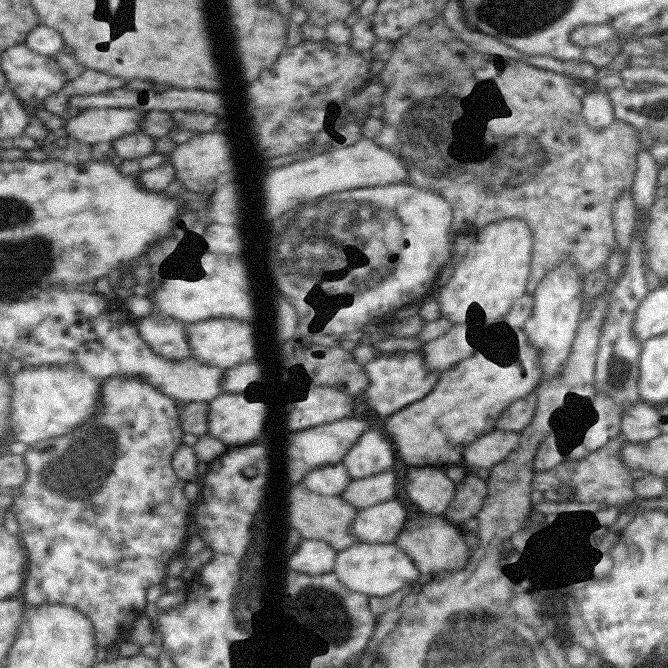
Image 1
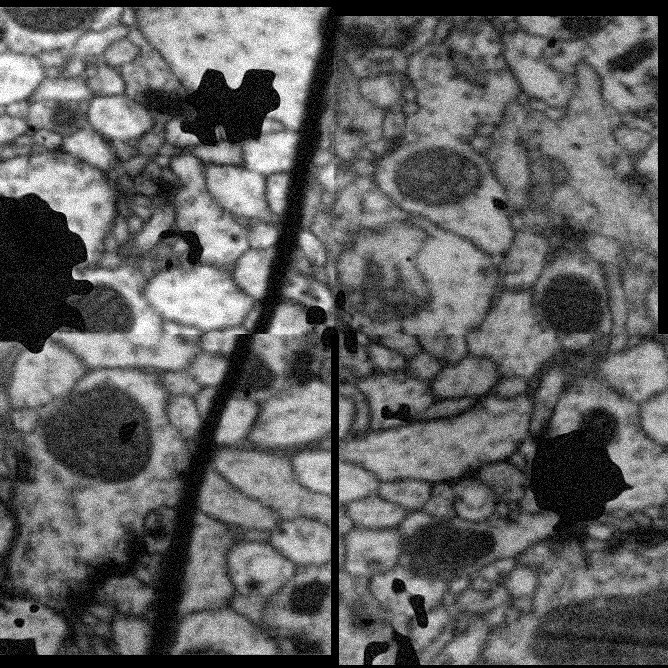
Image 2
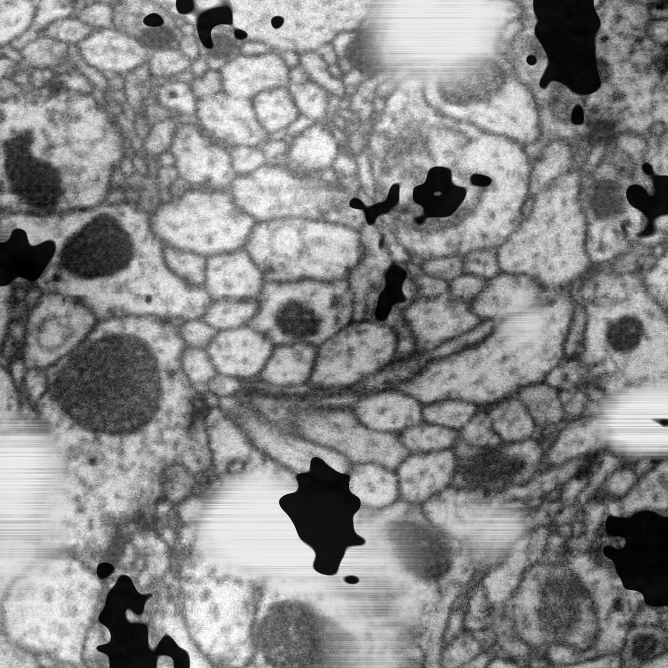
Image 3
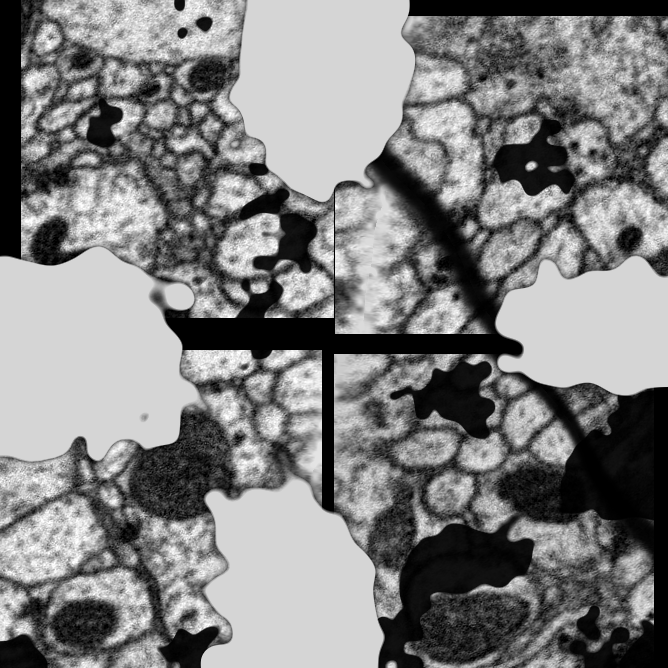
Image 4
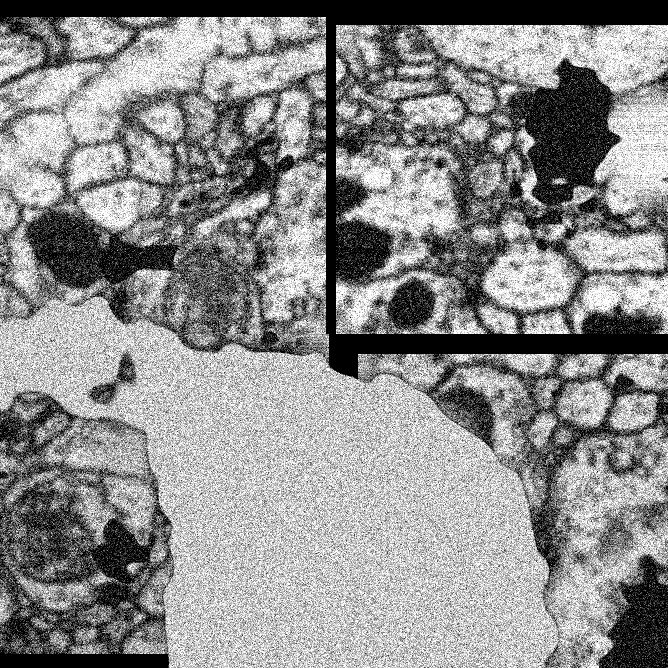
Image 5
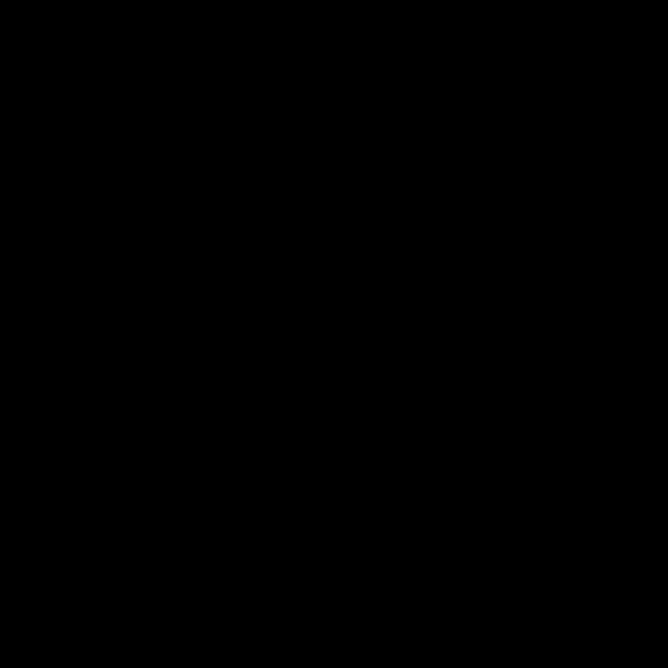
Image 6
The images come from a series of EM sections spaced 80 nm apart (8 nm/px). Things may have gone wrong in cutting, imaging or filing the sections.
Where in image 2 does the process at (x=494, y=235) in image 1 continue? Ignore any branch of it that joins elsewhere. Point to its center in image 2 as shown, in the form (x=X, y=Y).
(x=522, y=334)

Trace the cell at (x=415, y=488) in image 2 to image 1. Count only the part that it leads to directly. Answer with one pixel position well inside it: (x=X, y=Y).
(x=374, y=452)

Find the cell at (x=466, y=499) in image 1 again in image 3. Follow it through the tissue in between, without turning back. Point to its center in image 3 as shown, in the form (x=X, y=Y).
(x=544, y=404)

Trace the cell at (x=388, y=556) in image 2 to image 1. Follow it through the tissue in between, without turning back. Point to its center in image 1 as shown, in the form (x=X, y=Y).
(x=382, y=524)

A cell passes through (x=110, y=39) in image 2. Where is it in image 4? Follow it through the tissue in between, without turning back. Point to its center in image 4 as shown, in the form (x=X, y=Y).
(x=40, y=83)

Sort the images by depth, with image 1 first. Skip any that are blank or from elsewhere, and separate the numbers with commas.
1, 5, 4, 3, 2

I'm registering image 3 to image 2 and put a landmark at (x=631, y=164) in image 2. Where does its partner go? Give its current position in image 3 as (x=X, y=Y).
(x=657, y=54)

